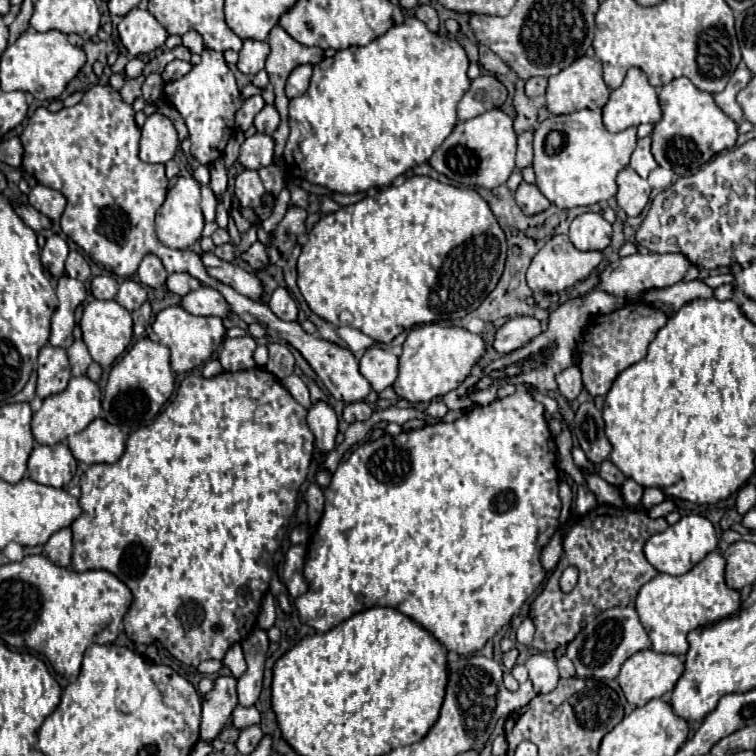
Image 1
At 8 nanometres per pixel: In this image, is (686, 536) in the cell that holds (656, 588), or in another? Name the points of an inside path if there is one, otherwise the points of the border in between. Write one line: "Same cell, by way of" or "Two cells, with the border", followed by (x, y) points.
Two cells, with the border (659, 573), (670, 574), (670, 576), (683, 576), (690, 572), (710, 552), (716, 550)

